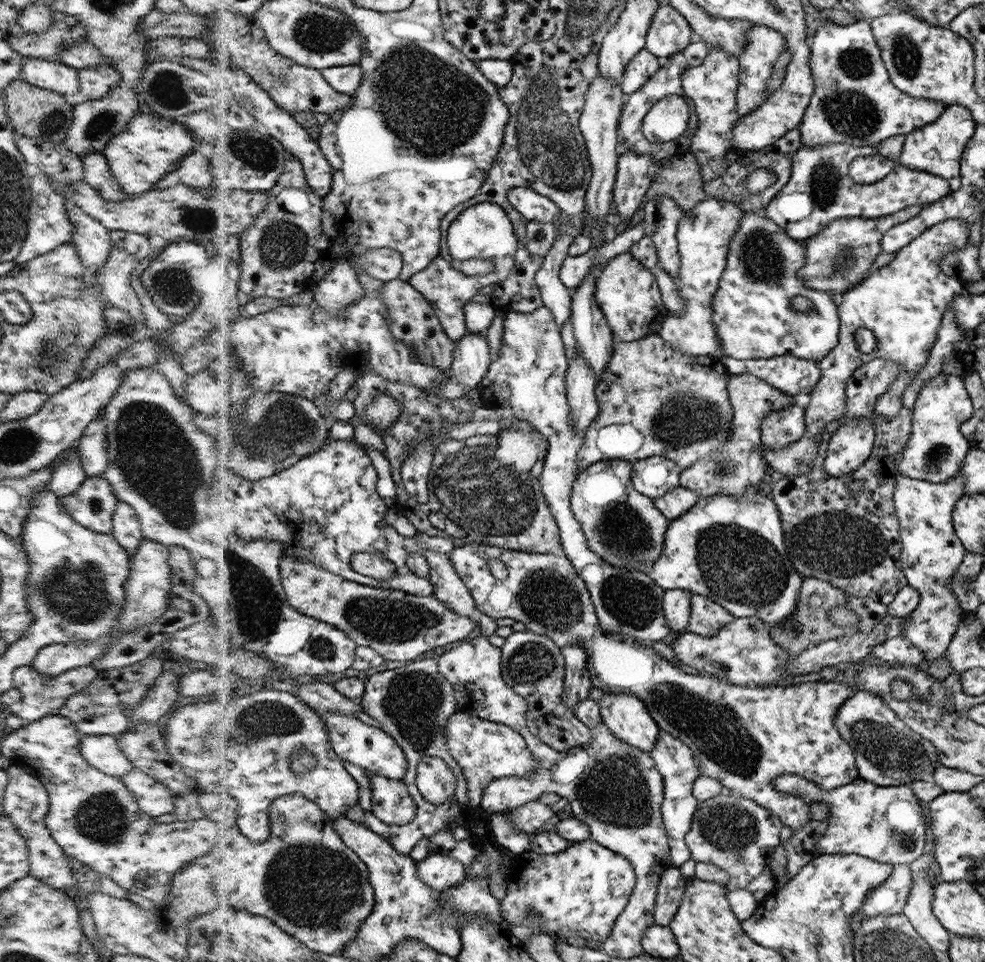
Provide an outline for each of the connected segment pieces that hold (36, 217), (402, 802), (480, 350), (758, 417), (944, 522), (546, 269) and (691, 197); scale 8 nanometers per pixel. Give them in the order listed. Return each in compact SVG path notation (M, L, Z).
M43 171L34 178L31 178L31 196L28 220L27 220L27 236L20 248L18 256L15 258L17 263L25 263L37 256L46 254L54 248L58 248L60 244L68 244L71 239L74 225L70 221L64 196L60 192L54 190L52 186L52 177Z
M375 775L373 812L393 825L409 825L417 818L419 805L402 779Z
M468 333L456 343L457 356L452 374L463 386L476 388L489 373L489 367L492 365L489 341L482 334Z
M728 375L734 413L729 441L722 448L714 450L714 454L708 460L698 461L696 465L681 470L681 485L688 490L696 491L702 497L728 495L738 499L742 497L754 499L763 492L764 470L769 466L761 450L762 419L768 415L768 412L788 407L796 400L754 376Z
M962 470L955 478L942 483L931 483L898 476L893 492L893 505L901 526L901 566L904 568L905 578L909 585L921 594L921 601L914 612L904 617L904 638L910 639L924 654L924 662L946 656L953 637L956 636L965 615L964 608L956 595L953 594L954 575L961 567L961 562L968 552L961 538L958 538L956 524L953 522L953 510L957 501L964 495L966 476Z
M574 231L561 234L554 246L545 254L541 267L536 271L536 286L539 289L543 306L548 307L556 316L556 324L562 327L572 317L572 300L574 292L560 281L560 268L568 256Z
M691 152L674 155L666 165L660 168L646 198L666 195L674 199L683 211L692 210L699 202L712 198L704 192L704 180L698 158Z

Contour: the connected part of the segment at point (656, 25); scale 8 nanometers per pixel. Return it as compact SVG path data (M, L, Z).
M660 5L649 26L645 49L665 61L670 55L685 50L690 44L692 31L693 27L681 11L670 5Z

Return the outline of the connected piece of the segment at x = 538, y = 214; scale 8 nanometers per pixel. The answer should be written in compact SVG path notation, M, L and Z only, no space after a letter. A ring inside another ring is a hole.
M522 186L510 190L509 201L517 207L518 212L527 221L556 224L561 211L561 207L553 199Z

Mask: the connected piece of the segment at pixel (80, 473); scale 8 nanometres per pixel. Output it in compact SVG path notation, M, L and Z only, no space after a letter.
M72 450L72 452L66 452L64 458L54 468L49 489L56 496L62 498L62 496L74 494L78 490L78 486L86 480L86 477L87 474L82 468L82 462L80 462L79 450Z

